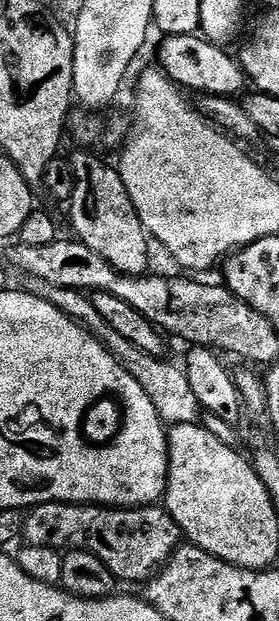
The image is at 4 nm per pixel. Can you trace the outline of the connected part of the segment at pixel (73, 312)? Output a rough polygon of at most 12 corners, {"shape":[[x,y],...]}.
{"shape":[[32,278],[26,291],[92,332],[168,426],[201,409],[186,371],[121,338],[90,295]]}

